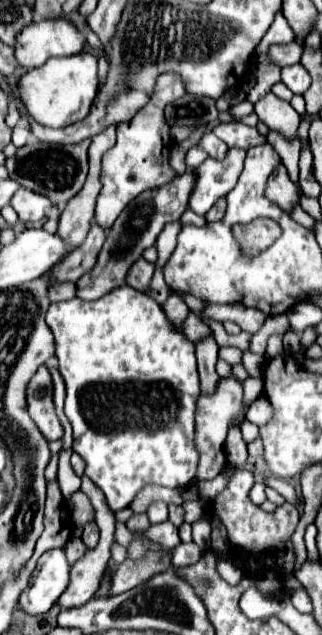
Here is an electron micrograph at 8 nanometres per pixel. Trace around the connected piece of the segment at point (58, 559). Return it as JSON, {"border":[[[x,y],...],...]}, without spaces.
{"border":[[[51,549],[37,561],[29,589],[21,593],[21,607],[29,615],[47,613],[69,587],[71,565],[65,559],[65,549]]]}

